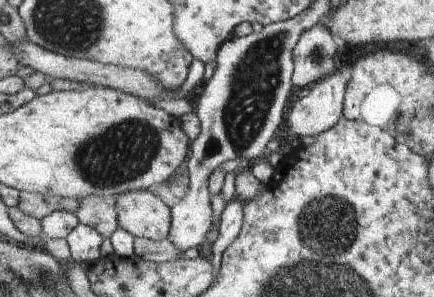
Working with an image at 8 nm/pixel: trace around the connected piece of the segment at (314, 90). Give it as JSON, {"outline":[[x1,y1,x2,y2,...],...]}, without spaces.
{"outline":[[338,69,331,76,311,86,307,96,294,99,286,122,289,135,297,141,305,136,317,137,321,133,331,130,344,117,344,100,346,99,346,88,349,83,348,72]]}

